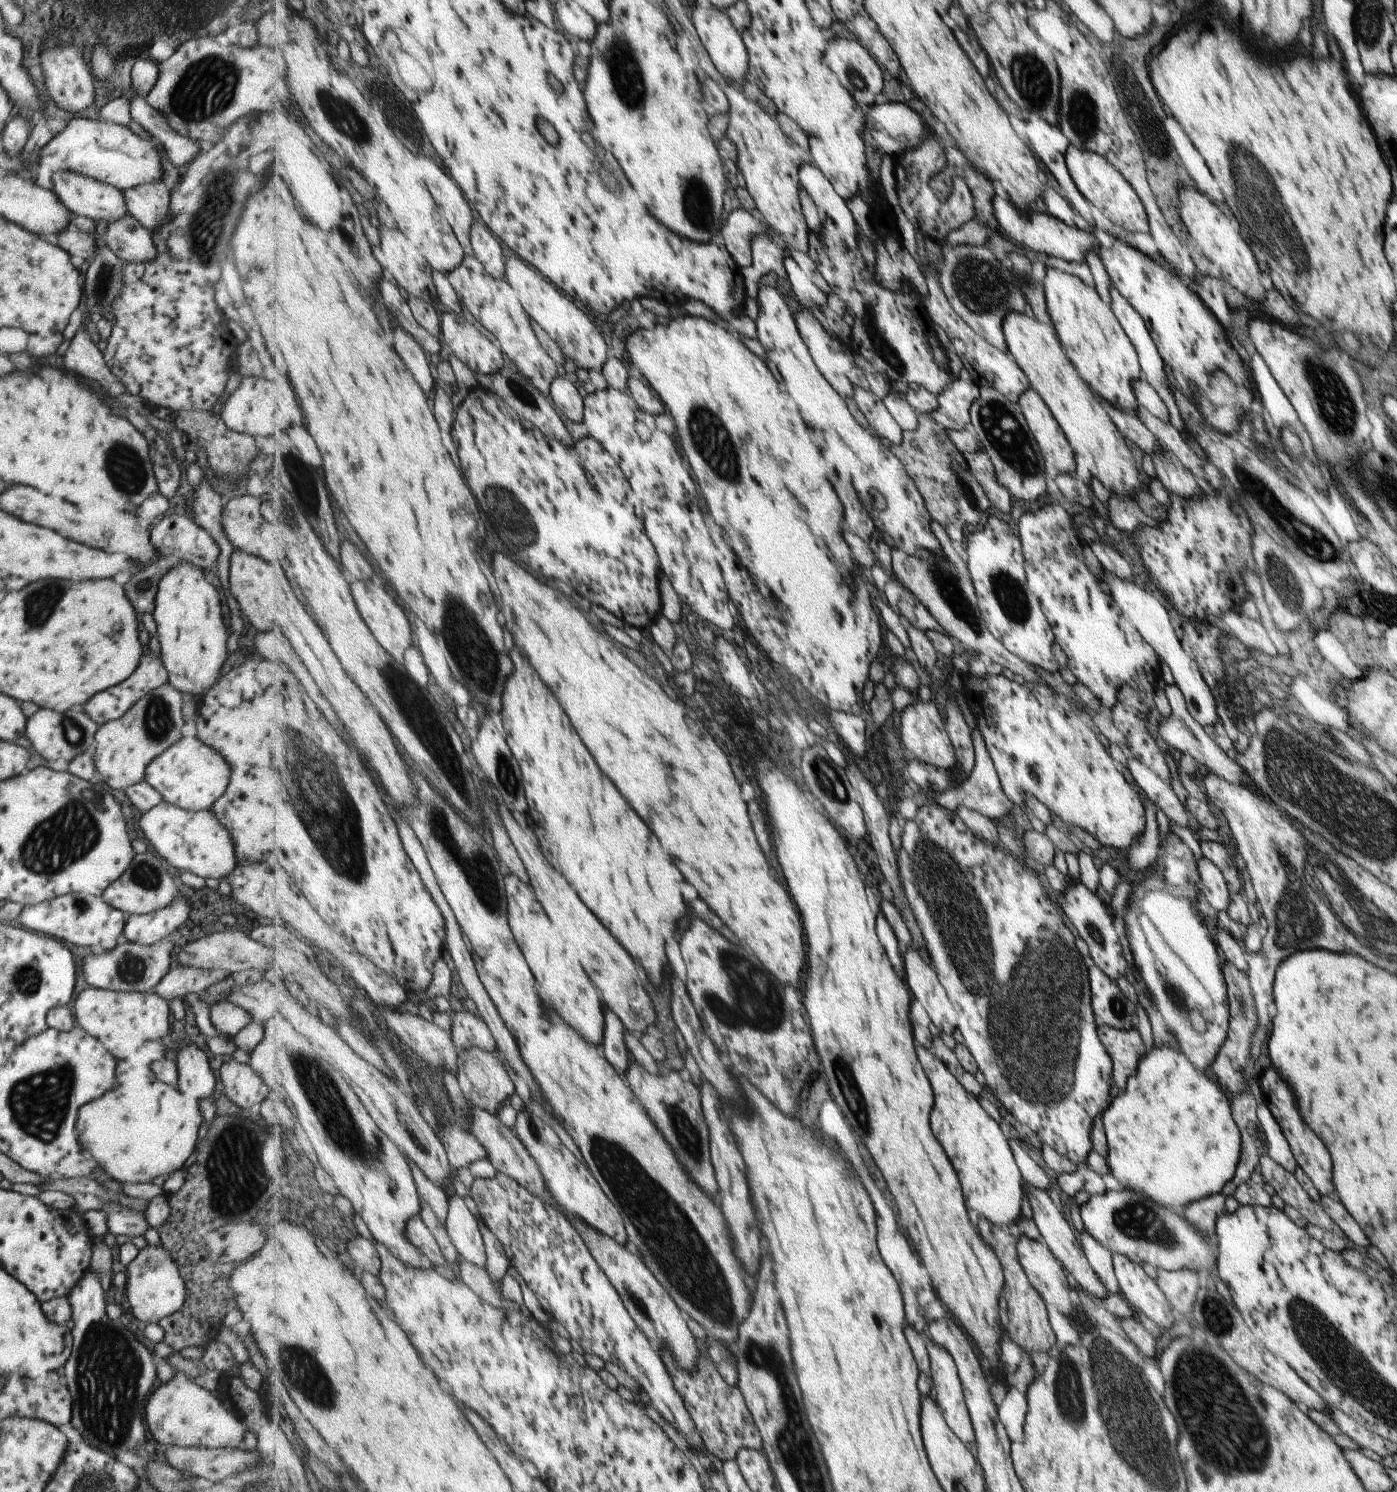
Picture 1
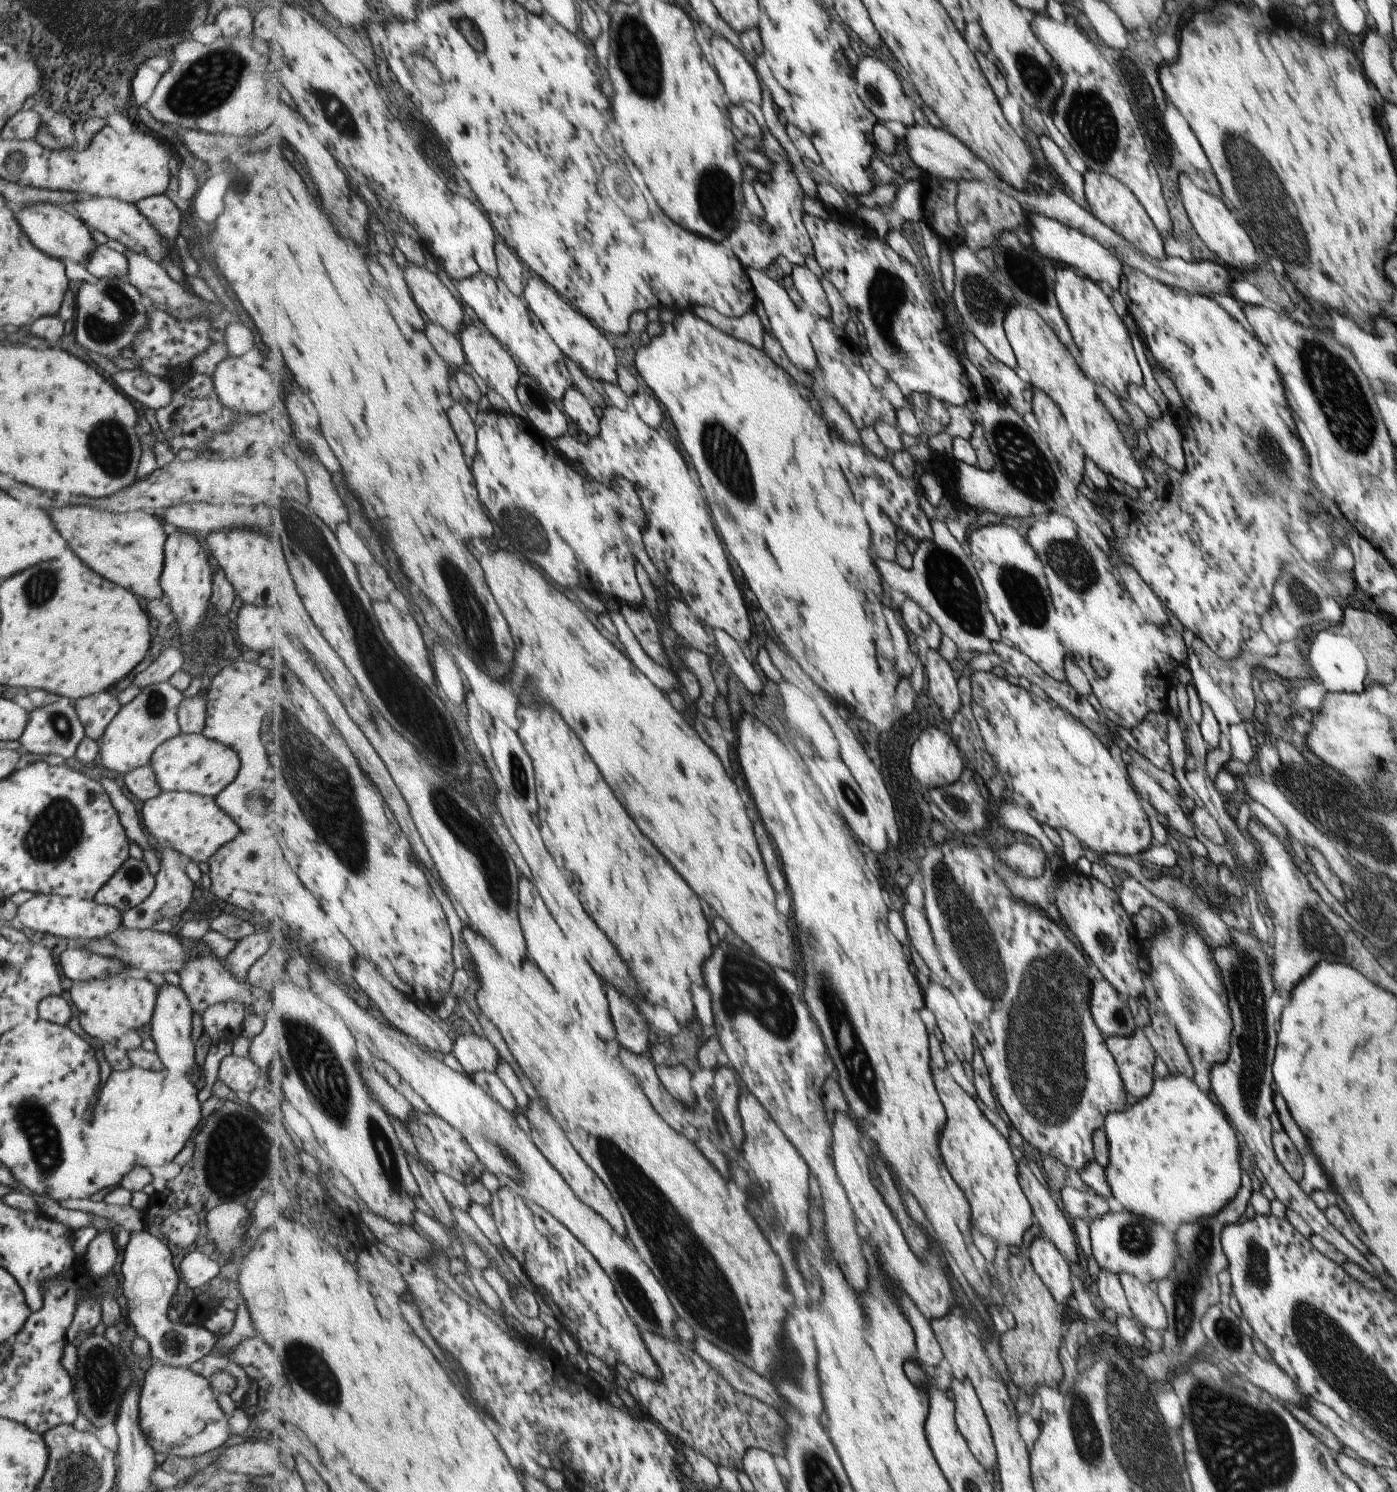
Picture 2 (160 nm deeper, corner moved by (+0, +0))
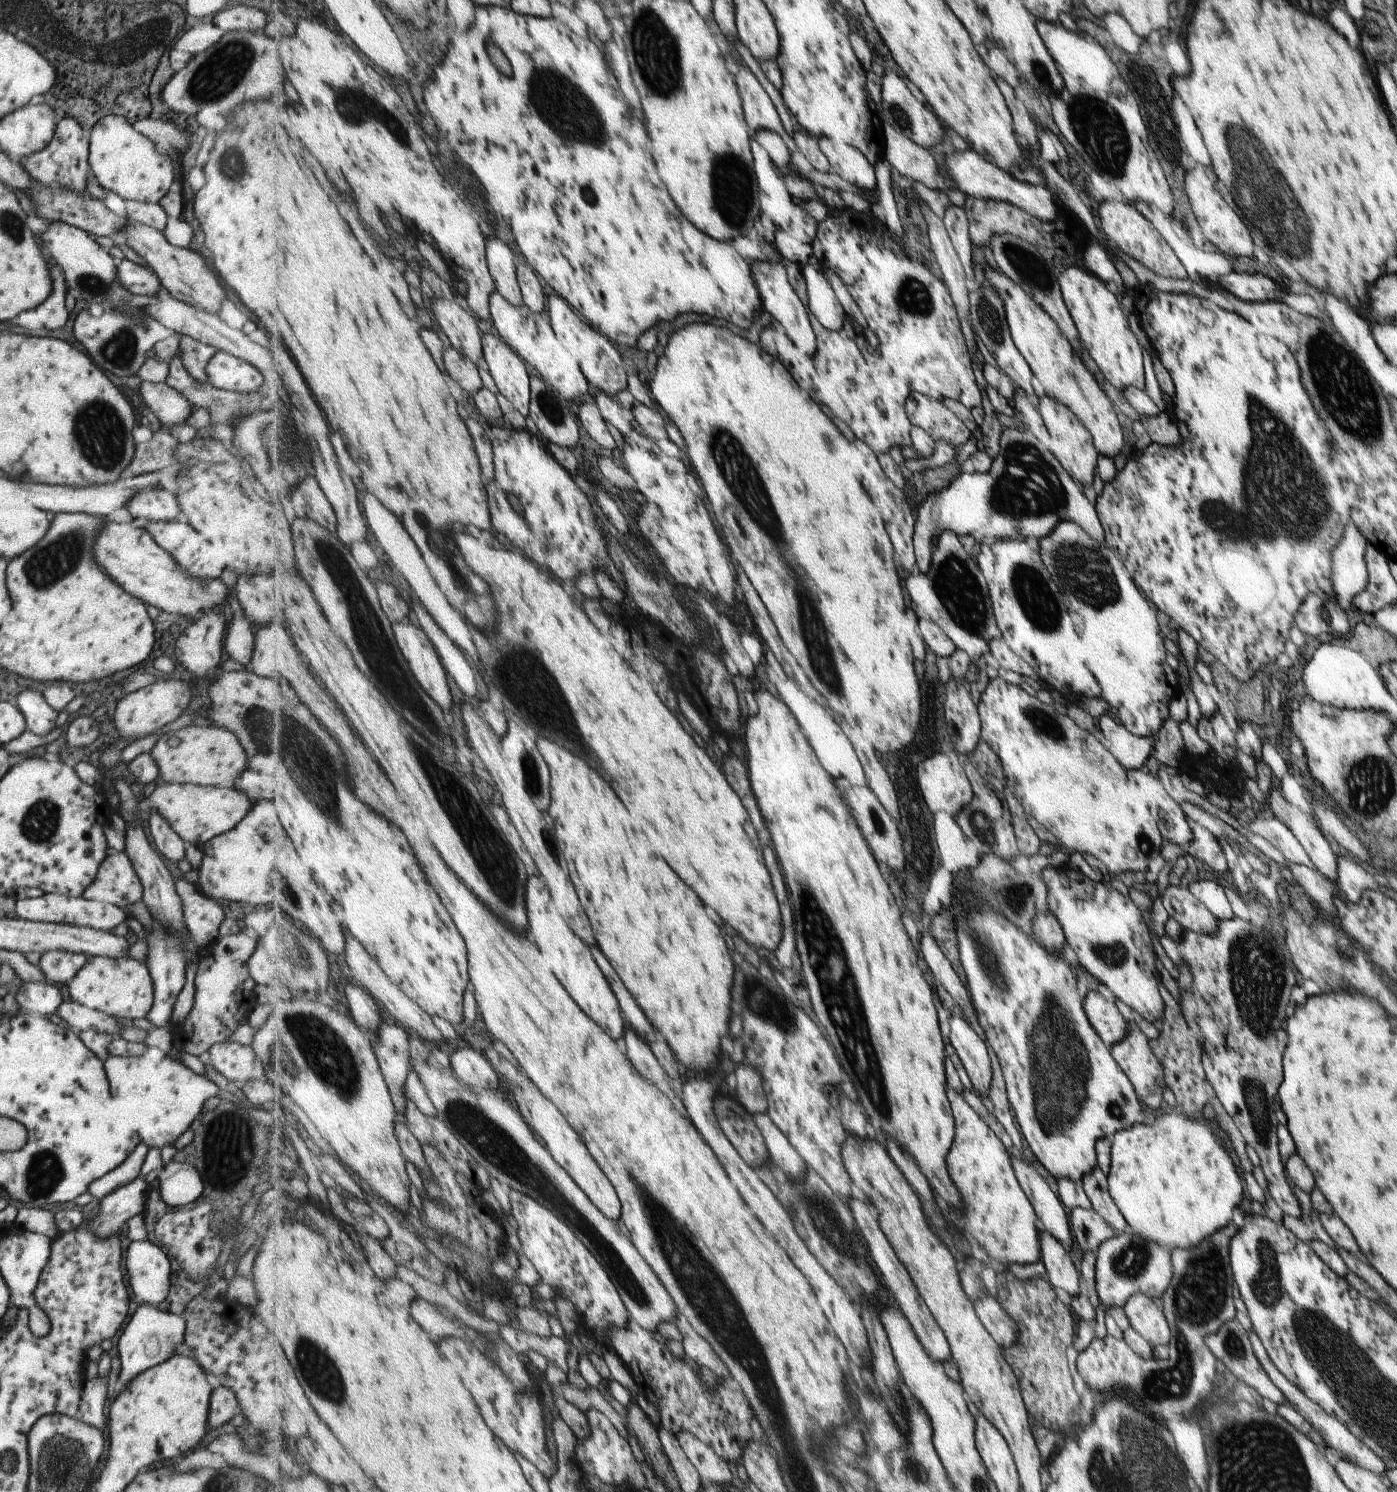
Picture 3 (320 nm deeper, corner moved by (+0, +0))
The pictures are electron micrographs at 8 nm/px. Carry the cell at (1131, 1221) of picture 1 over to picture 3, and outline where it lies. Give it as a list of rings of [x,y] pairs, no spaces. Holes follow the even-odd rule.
[[[1136,1233],[1112,1236],[1099,1245],[1095,1254],[1094,1277],[1098,1302],[1103,1304],[1105,1312],[1112,1307],[1122,1306],[1134,1294],[1141,1293],[1147,1298],[1159,1298],[1173,1278],[1173,1265],[1170,1253],[1161,1245],[1145,1240]]]

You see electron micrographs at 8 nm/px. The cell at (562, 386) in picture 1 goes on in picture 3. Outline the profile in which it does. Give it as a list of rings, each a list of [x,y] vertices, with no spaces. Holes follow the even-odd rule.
[[[583,403],[580,407],[576,407],[576,410],[582,426],[591,438],[604,448],[611,450],[617,448],[617,442],[609,432],[606,418],[597,403]]]

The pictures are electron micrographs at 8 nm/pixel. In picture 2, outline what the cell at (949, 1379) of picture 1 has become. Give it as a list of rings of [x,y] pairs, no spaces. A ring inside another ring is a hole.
[[[952,1376],[951,1389],[949,1391],[952,1392],[952,1399],[955,1400],[954,1421],[961,1436],[965,1439],[975,1460],[977,1460],[985,1470],[991,1471],[993,1474],[996,1468],[996,1450],[987,1419],[985,1418],[972,1384],[965,1379],[963,1381],[955,1380]]]

